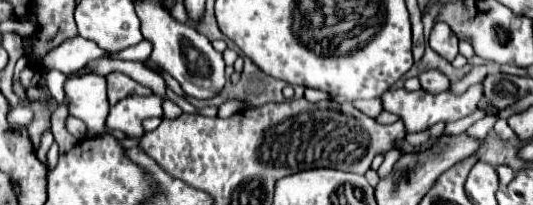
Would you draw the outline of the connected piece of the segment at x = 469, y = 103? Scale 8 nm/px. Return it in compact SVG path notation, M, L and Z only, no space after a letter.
M473 84L463 96L453 96L449 90L433 96L433 94L425 94L423 90L407 92L403 88L395 88L395 90L387 90L381 96L381 104L383 104L383 110L393 112L399 118L403 118L409 132L421 132L421 130L431 128L439 122L455 122L459 118L465 118L467 114L471 114L477 108L477 102L481 98L483 98L483 86L481 84Z

